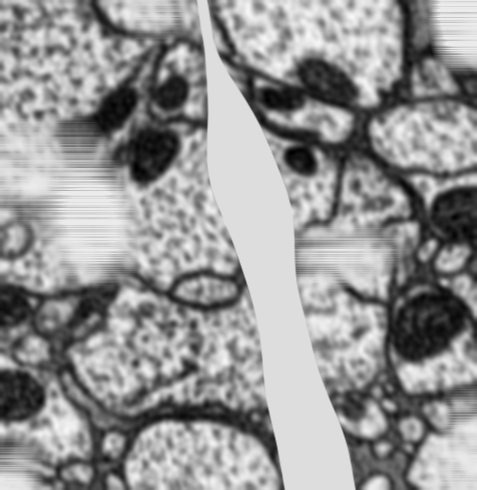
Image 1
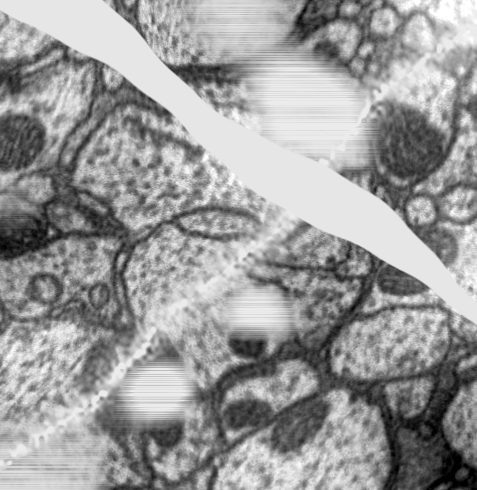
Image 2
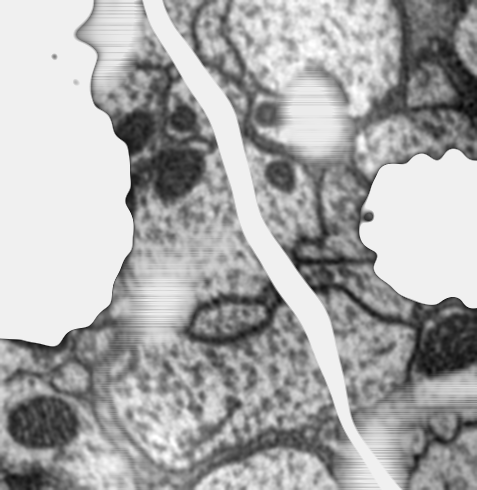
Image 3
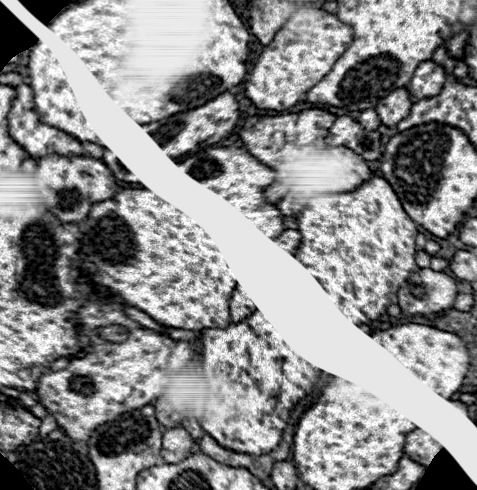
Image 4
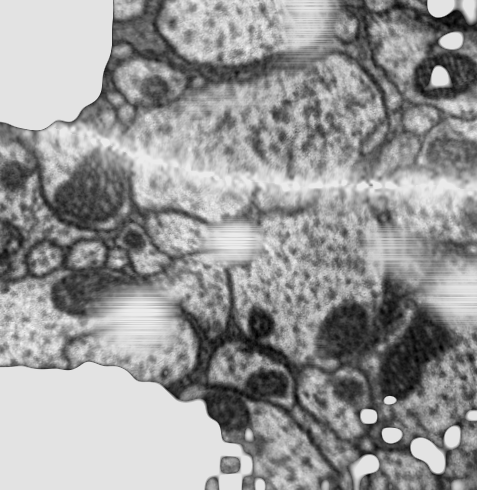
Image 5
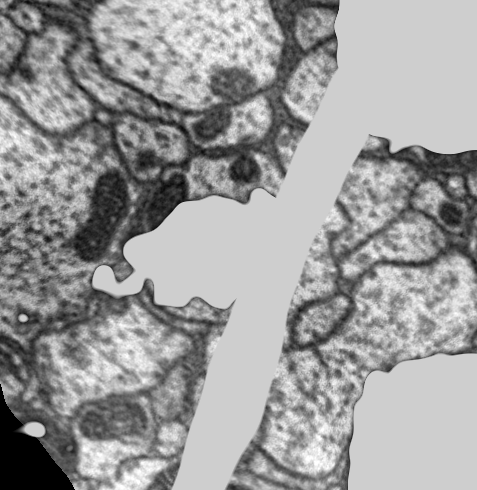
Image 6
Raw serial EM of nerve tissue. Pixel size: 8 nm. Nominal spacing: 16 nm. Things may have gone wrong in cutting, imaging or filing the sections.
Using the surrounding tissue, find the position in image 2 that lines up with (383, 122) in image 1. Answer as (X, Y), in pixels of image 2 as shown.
(346, 369)

